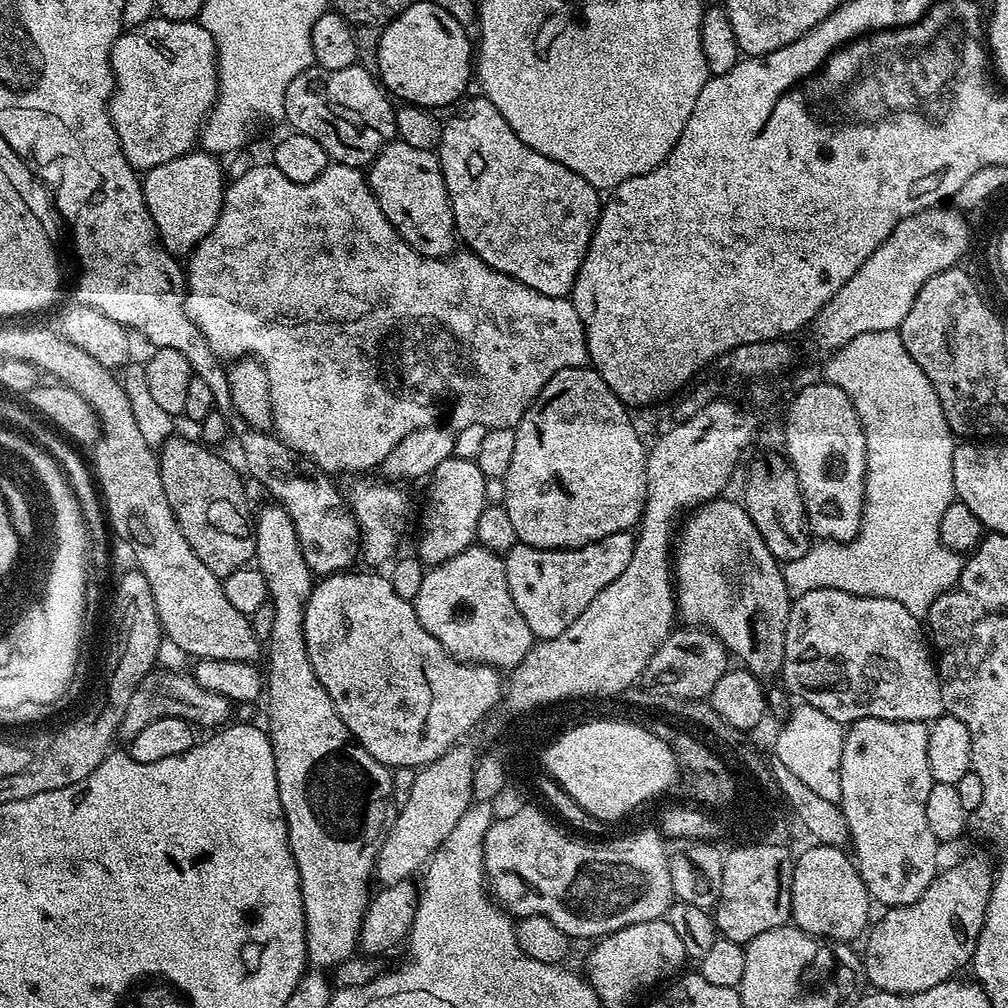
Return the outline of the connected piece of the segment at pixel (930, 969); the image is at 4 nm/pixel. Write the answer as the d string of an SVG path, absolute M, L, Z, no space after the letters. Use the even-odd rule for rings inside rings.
M968 856L961 864L953 868L937 871L936 879L926 886L926 890L912 904L901 908L888 908L880 921L871 925L862 948L862 976L872 983L878 992L897 992L900 996L909 996L930 990L942 982L953 979L960 967L971 965L972 955L980 937L980 931L986 918L986 910L992 893L994 879L993 865L988 865L984 856Z

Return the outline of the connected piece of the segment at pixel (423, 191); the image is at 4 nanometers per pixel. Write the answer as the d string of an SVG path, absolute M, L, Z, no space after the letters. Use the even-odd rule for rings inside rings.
M393 142L367 165L366 175L374 198L378 198L378 206L382 206L382 214L386 214L388 221L396 227L397 234L414 251L435 260L443 260L457 251L458 233L452 203L436 152Z

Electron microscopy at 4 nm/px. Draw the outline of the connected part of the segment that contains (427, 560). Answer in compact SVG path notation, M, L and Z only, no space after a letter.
M451 456L438 470L434 470L428 484L428 501L424 504L424 513L420 516L420 537L416 540L415 555L421 564L431 566L441 564L454 554L476 544L478 518L486 507L485 476L475 460Z

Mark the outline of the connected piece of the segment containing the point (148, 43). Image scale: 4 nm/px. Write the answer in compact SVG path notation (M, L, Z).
M153 18L142 22L142 26L131 30L121 31L120 36L112 47L112 76L116 80L116 86L112 89L112 99L108 101L108 113L112 119L114 130L118 134L118 142L122 146L122 154L126 154L126 162L137 170L147 170L161 166L164 162L170 162L179 156L186 155L197 147L200 130L204 127L204 119L216 102L218 86L218 70L216 69L216 43L214 38L196 20L166 20Z

